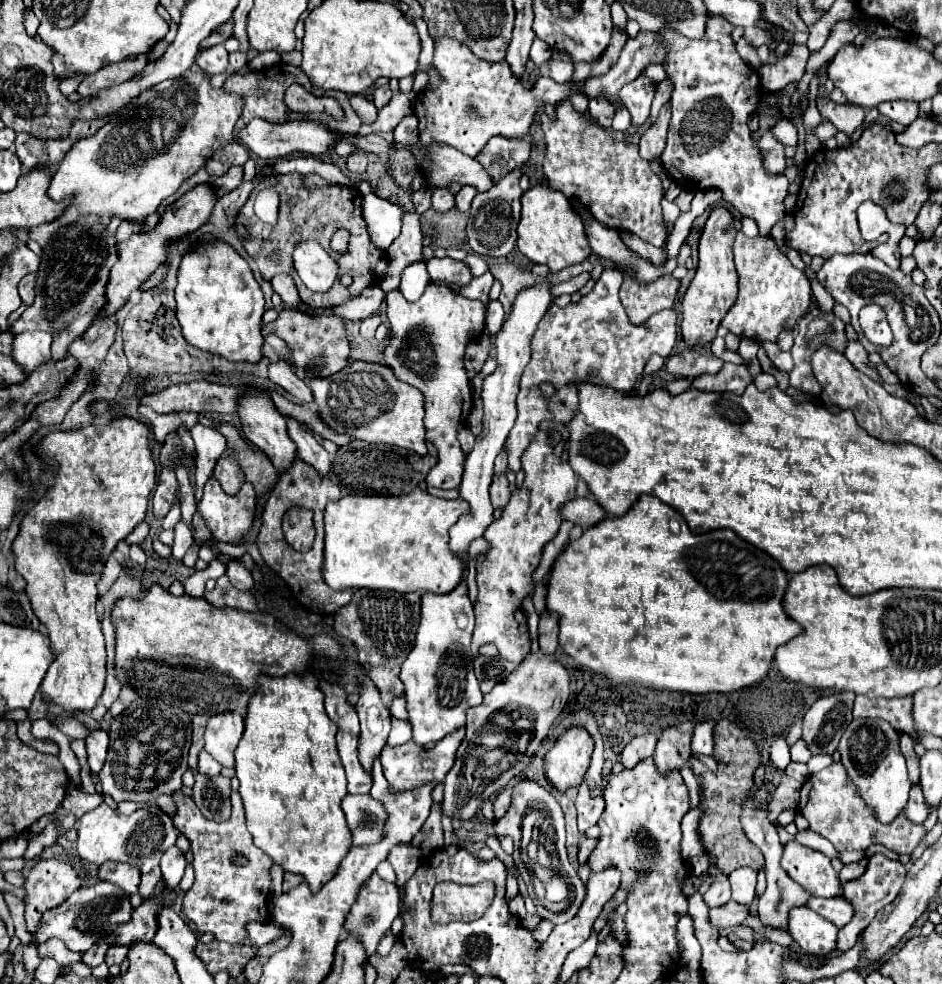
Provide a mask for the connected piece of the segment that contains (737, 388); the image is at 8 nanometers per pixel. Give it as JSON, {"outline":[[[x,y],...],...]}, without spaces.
{"outline":[[[725,363],[717,375],[701,375],[691,383],[691,387],[699,389],[699,391],[715,391],[715,393],[731,391],[731,393],[741,395],[751,381],[753,381],[753,377],[749,373],[747,365]]]}

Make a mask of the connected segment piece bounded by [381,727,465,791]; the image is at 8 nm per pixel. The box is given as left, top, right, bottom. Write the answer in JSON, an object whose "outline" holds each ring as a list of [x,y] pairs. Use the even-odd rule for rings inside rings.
{"outline":[[[459,727],[457,731],[449,733],[445,739],[441,739],[431,749],[425,749],[425,747],[417,745],[415,741],[407,741],[405,745],[399,745],[399,747],[385,745],[381,751],[381,765],[383,765],[383,773],[389,781],[389,785],[397,791],[405,791],[407,787],[417,787],[417,783],[425,783],[429,779],[443,779],[447,775],[447,771],[453,767],[455,753],[457,753],[459,745],[463,743],[463,739],[465,739],[465,727]],[[439,769],[443,769],[443,773],[439,773]]]}

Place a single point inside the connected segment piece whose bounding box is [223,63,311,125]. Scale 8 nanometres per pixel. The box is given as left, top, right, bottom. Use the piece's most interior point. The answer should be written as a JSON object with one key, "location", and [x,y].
{"location":[263,90]}

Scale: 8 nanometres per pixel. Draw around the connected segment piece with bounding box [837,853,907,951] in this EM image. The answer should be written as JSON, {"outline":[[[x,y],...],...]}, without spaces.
{"outline":[[[875,853],[869,857],[869,865],[867,865],[867,871],[861,875],[861,879],[855,879],[855,881],[849,881],[849,883],[843,883],[843,897],[849,899],[855,907],[855,915],[853,919],[849,921],[847,927],[841,927],[841,935],[839,935],[839,951],[849,951],[851,947],[855,947],[855,941],[859,937],[859,933],[869,925],[869,919],[873,919],[873,915],[883,909],[885,905],[889,905],[901,885],[903,885],[903,879],[905,879],[905,867],[903,863],[899,861],[891,861],[889,857],[881,855],[881,853]]]}

